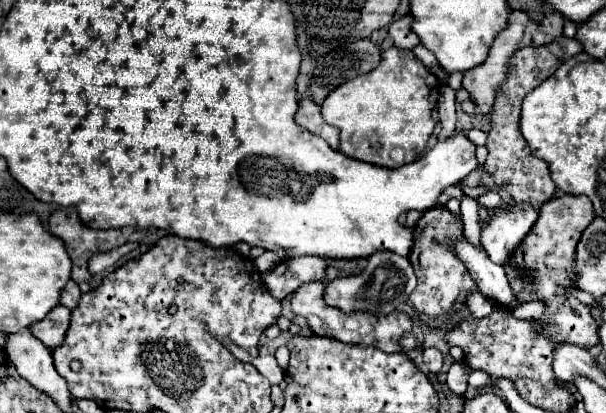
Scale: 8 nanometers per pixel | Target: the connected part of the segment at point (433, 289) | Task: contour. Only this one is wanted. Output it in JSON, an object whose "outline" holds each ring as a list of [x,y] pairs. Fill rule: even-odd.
{"outline":[[[433,207],[423,213],[417,227],[413,229],[415,239],[413,239],[413,249],[409,253],[409,261],[413,263],[413,269],[415,269],[415,275],[419,281],[417,281],[415,291],[409,295],[409,299],[425,315],[441,317],[453,307],[455,301],[465,301],[465,295],[469,291],[477,289],[473,279],[469,277],[467,267],[451,251],[447,251],[445,247],[435,243],[441,239],[445,239],[445,241],[457,239],[461,225],[463,223],[457,217],[453,217],[445,207]]]}

